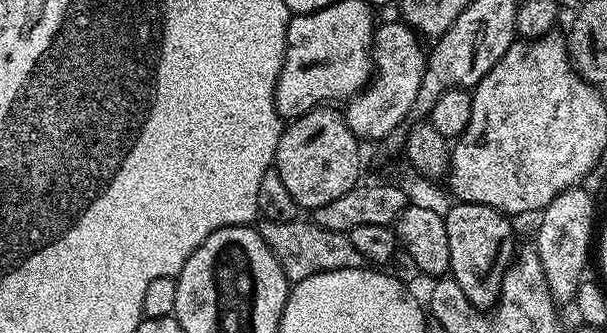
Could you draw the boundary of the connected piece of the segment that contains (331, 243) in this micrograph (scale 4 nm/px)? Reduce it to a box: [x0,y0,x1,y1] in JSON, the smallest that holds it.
[259,219,366,284]

